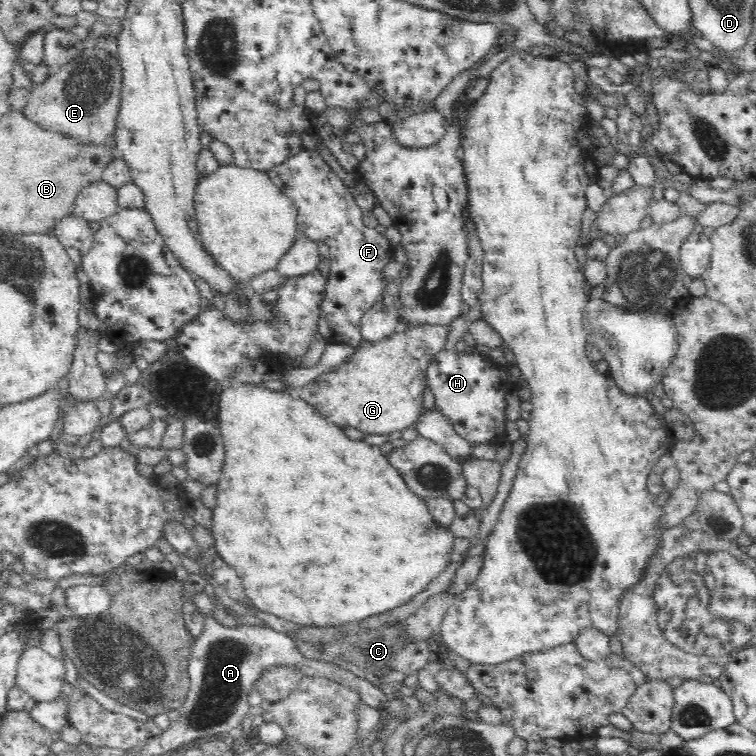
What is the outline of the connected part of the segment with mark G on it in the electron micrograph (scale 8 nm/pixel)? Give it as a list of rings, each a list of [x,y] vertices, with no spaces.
[[[425,324],[396,329],[394,334],[378,342],[363,341],[341,365],[320,373],[312,382],[301,387],[299,399],[311,404],[316,412],[341,429],[357,428],[365,434],[389,435],[390,432],[402,432],[406,428],[415,427],[422,412],[427,366],[434,355],[444,350],[448,334],[448,325]]]

